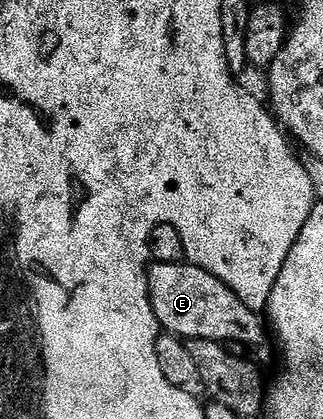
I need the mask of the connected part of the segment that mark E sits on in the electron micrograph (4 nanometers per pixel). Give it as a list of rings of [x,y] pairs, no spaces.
[[[191,261],[153,262],[148,269],[148,289],[154,313],[157,315],[157,321],[167,334],[179,336],[184,341],[205,339],[206,341],[228,345],[241,343],[242,346],[256,351],[254,359],[257,364],[265,365],[264,363],[271,361],[272,351],[274,355],[274,339],[266,326],[265,320],[257,312],[251,311],[242,301],[238,301],[238,297],[234,292],[222,281],[218,281],[218,277],[206,273],[206,269],[196,266]]]

